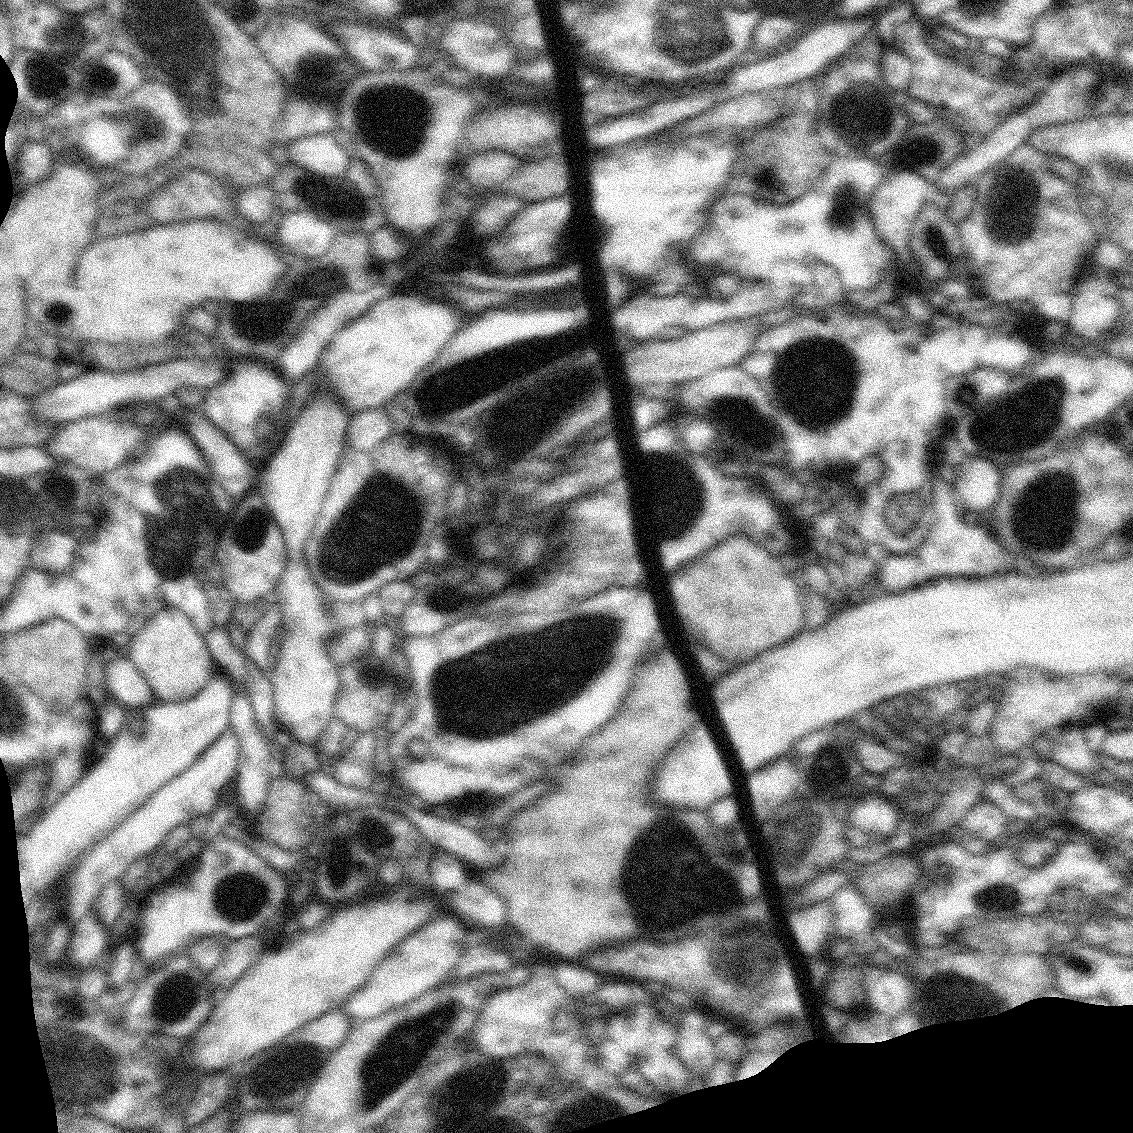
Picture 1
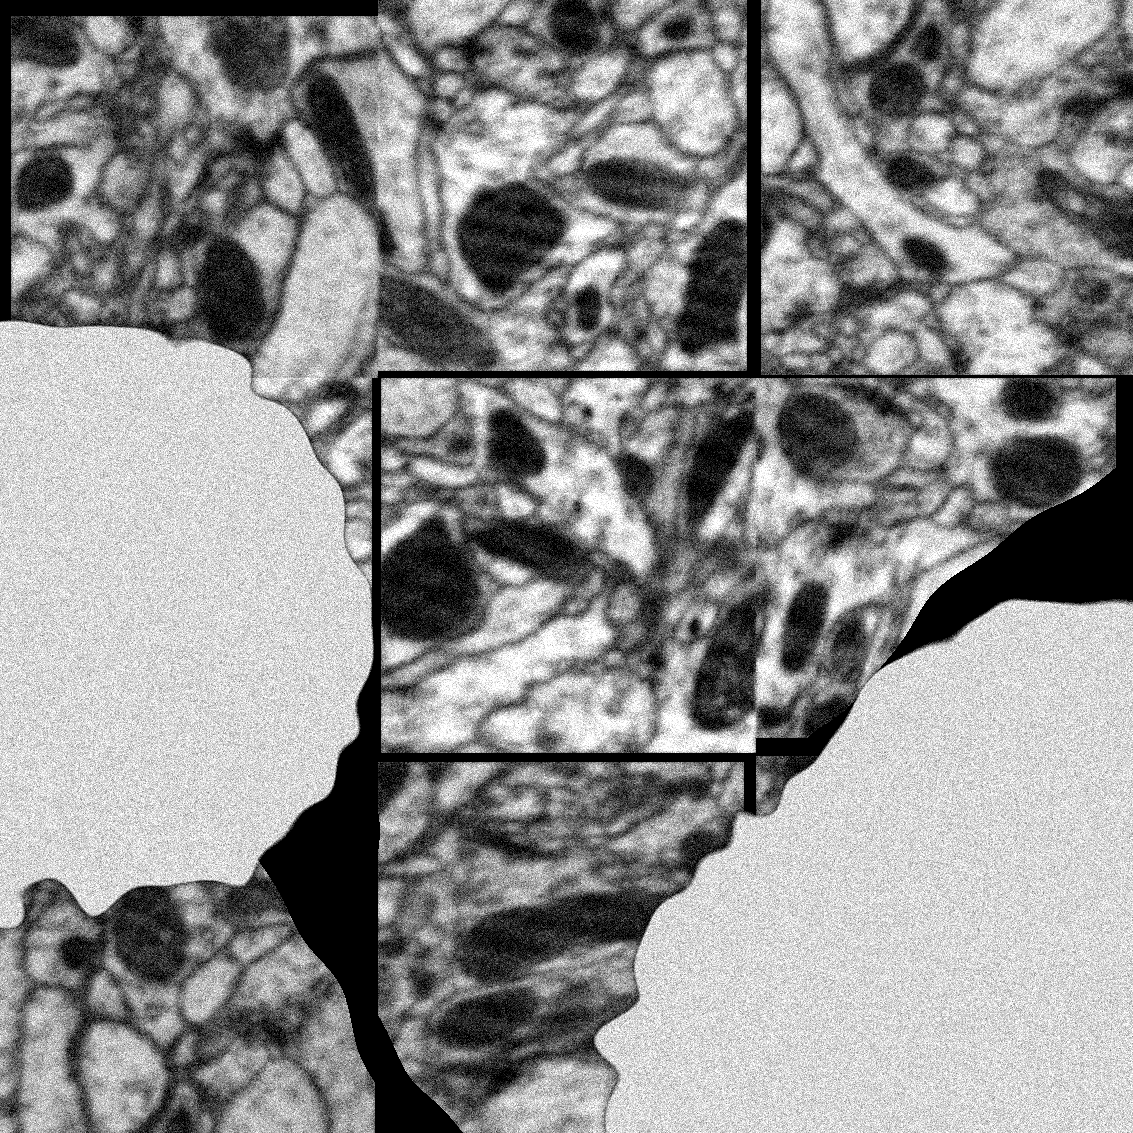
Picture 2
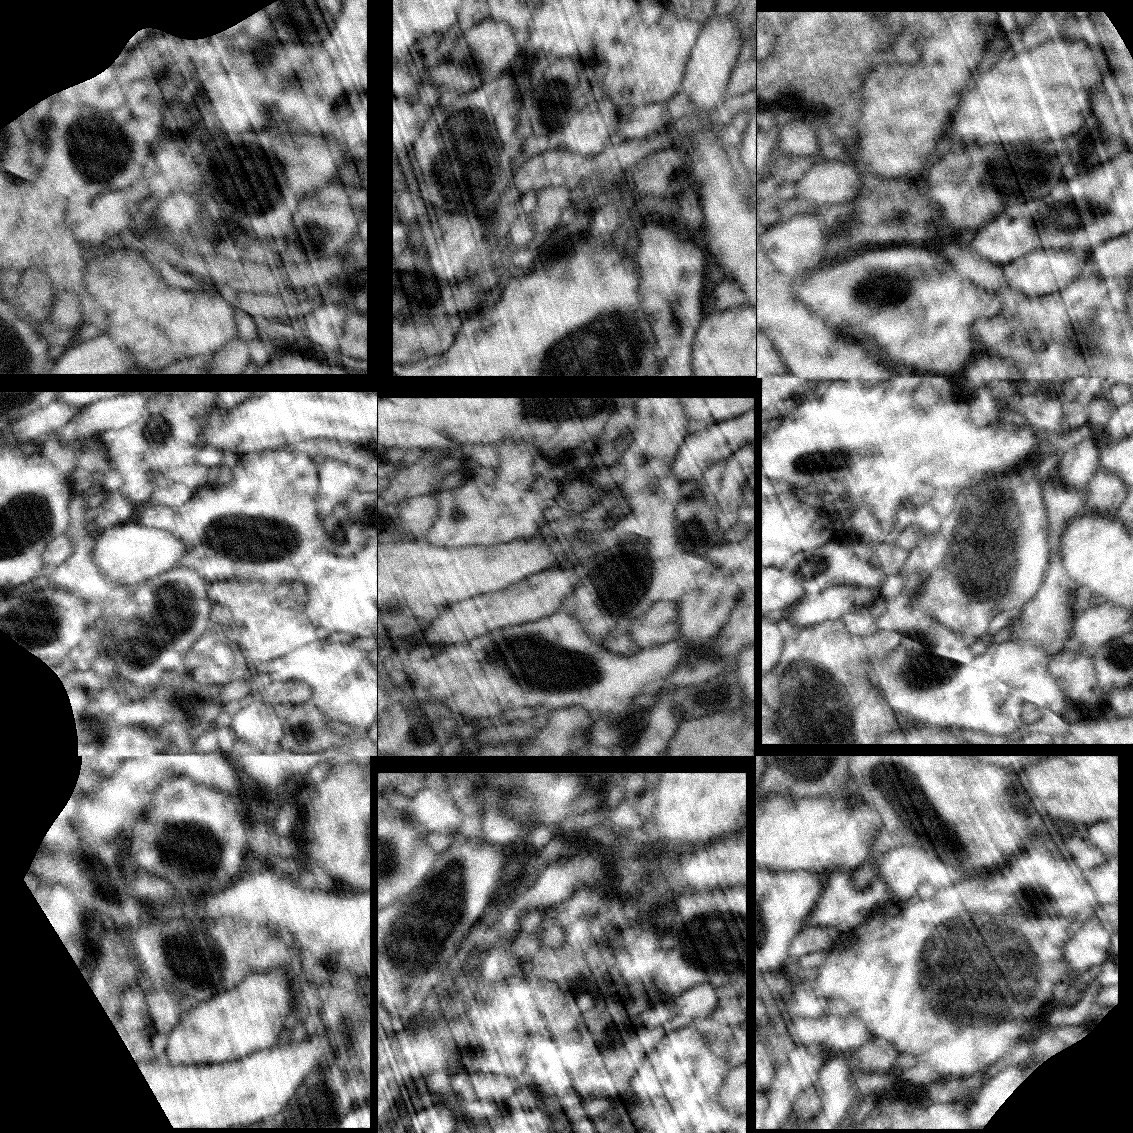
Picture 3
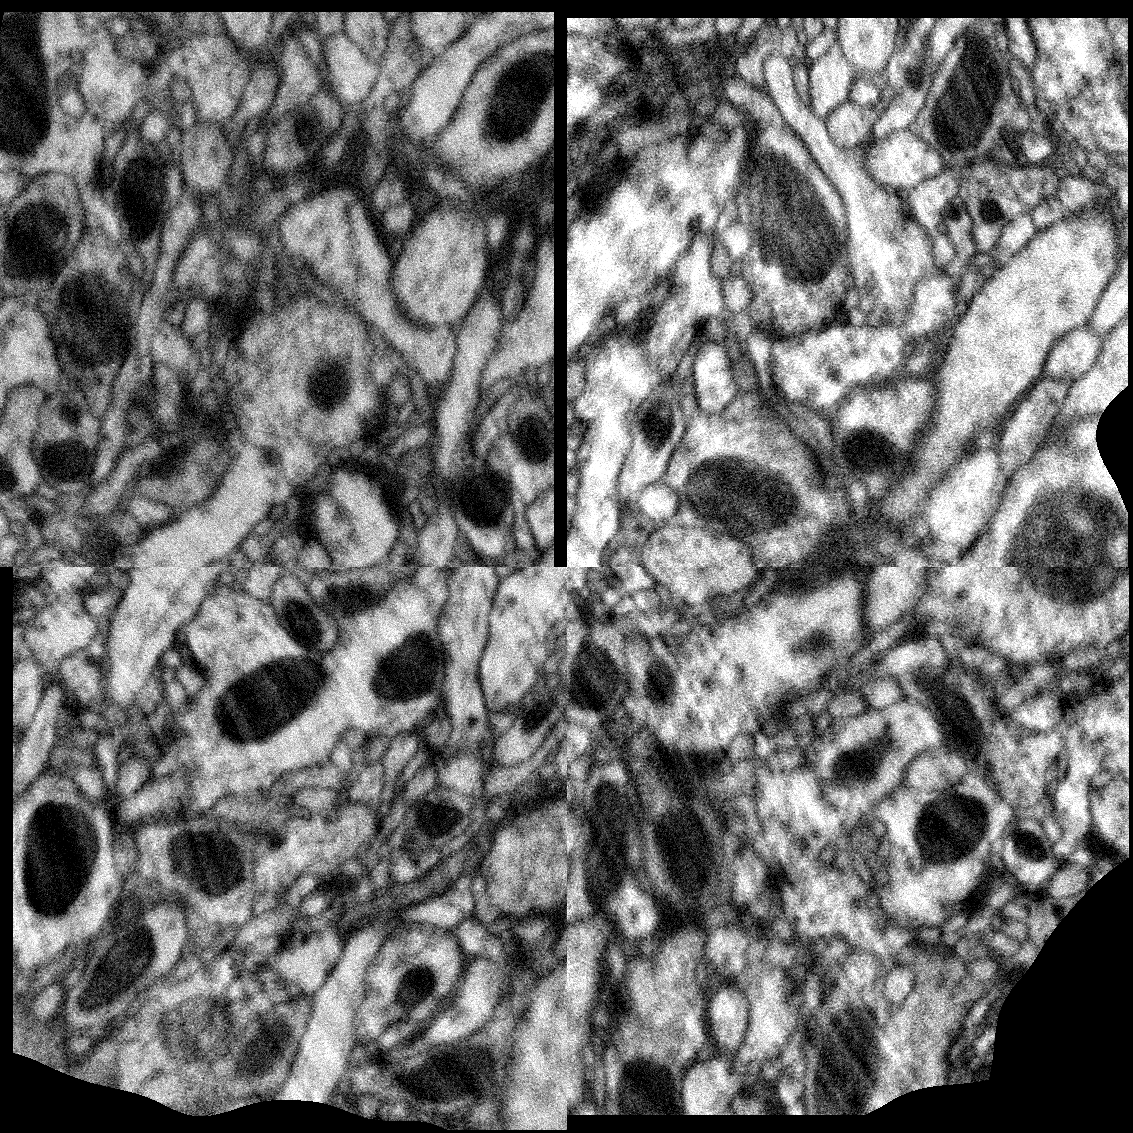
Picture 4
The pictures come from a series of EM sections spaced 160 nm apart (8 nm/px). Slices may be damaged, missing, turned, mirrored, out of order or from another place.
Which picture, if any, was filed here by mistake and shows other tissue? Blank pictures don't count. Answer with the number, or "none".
none

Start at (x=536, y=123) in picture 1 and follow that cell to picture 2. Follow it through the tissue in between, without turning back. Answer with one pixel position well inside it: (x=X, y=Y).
(x=874, y=263)

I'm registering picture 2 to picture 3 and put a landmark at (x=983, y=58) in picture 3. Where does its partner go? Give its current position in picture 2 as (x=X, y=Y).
(x=1098, y=63)

